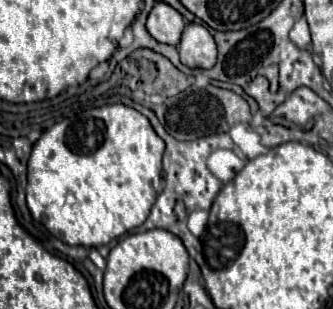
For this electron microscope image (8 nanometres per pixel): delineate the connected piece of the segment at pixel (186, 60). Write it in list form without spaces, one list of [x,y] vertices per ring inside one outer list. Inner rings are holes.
[[[188,24],[178,44],[180,62],[188,68],[212,68],[216,64],[216,44],[212,34],[200,24]]]

